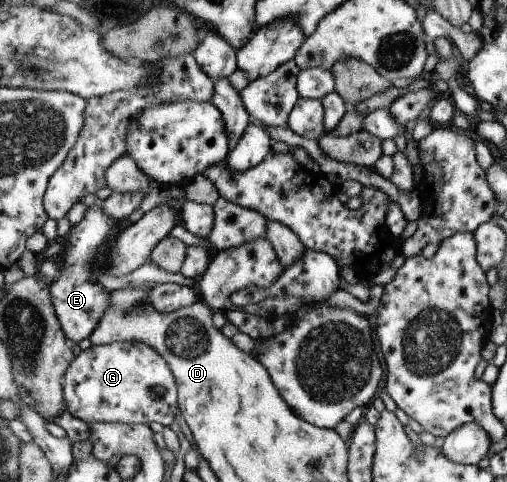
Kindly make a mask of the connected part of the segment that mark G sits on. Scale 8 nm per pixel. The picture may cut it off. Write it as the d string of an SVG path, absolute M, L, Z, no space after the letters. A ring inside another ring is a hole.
M121 342L105 347L91 346L89 350L81 352L70 370L66 372L64 396L67 408L76 418L88 423L143 423L158 422L161 425L173 424L178 410L178 384L172 368L168 362L154 349L145 343Z

